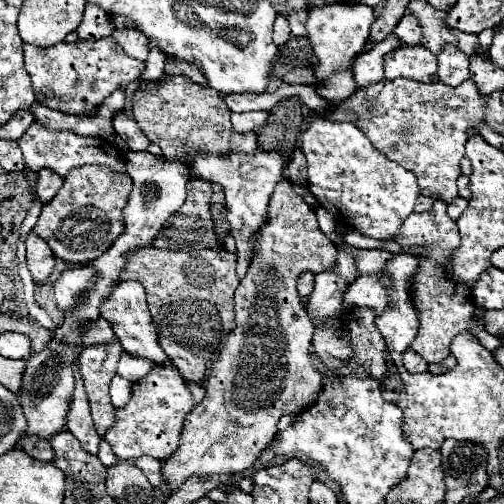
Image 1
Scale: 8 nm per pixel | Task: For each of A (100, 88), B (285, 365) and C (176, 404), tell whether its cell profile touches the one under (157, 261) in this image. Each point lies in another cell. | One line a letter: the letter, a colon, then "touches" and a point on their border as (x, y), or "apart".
A: apart
B: touches (227, 334)
C: touches (177, 369)

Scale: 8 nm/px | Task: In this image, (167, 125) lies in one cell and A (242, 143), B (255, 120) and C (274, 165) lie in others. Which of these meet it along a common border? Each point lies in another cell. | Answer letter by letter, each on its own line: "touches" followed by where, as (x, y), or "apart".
A: touches (229, 140)
B: touches (231, 122)
C: touches (207, 153)

